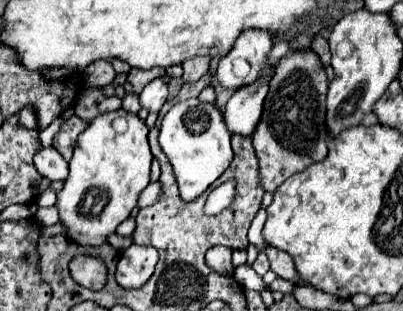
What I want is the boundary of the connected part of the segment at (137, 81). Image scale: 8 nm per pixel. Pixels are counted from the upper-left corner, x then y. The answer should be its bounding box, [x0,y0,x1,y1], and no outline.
[128,67,166,95]

